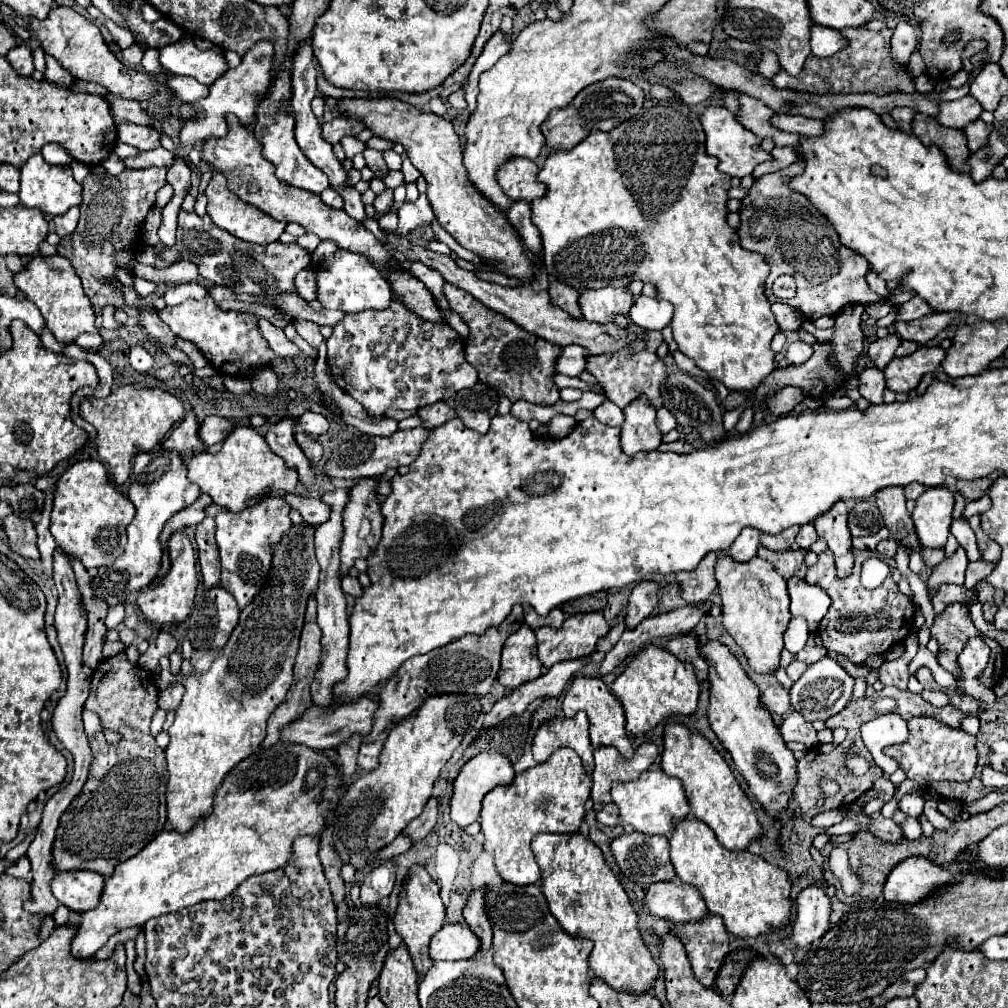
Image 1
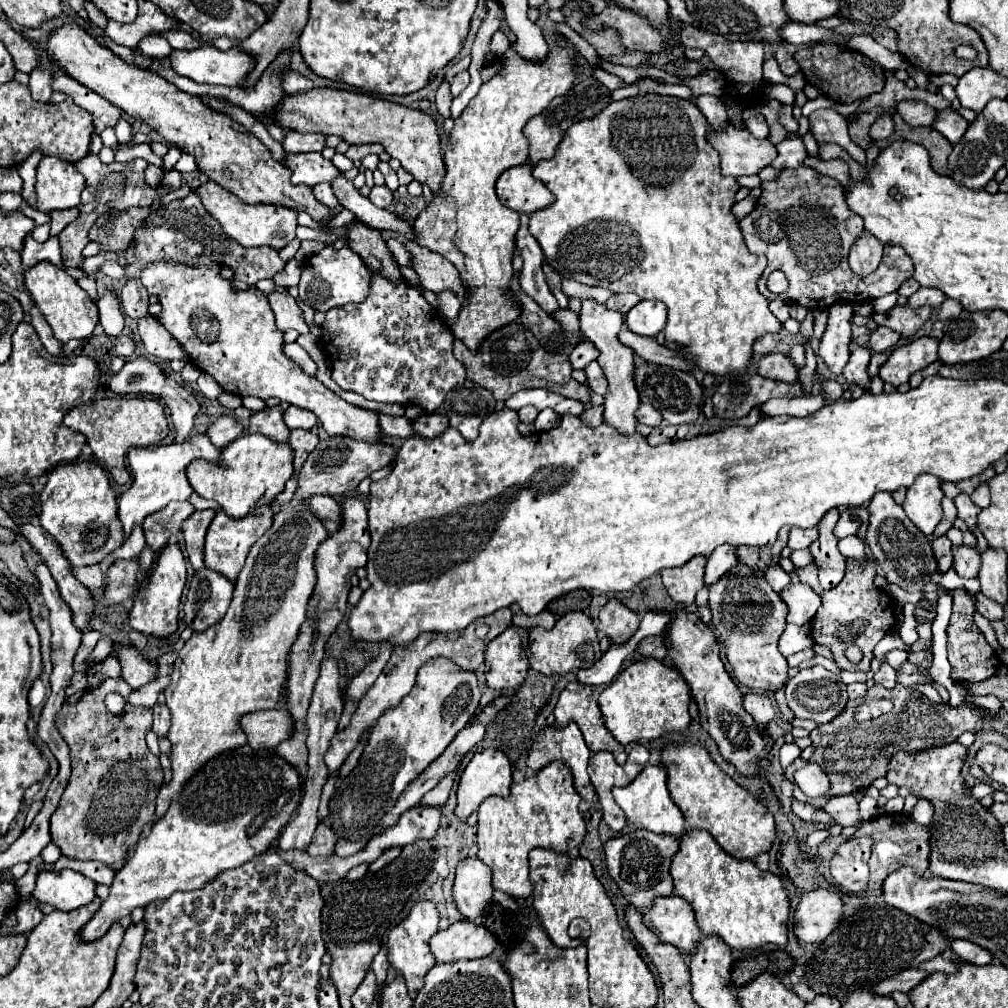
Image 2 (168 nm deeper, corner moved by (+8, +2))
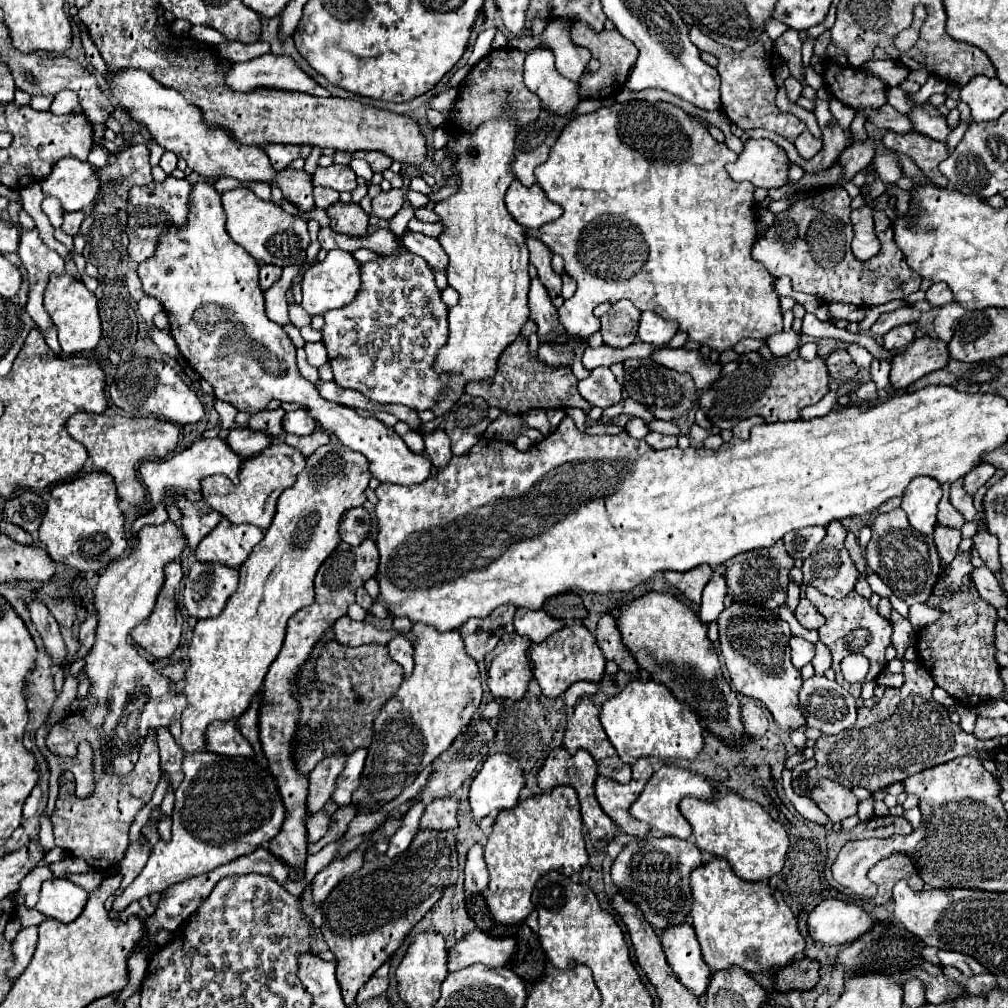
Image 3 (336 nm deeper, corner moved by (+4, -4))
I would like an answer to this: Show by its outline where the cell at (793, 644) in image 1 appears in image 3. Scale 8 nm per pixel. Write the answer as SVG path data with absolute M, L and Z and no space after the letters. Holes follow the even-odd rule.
M793 637L789 645L791 645L791 661L797 669L803 669L815 655L815 645L805 641L803 637Z

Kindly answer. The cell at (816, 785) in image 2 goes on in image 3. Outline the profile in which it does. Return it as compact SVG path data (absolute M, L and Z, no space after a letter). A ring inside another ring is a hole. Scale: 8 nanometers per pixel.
M785 768L782 773L782 784L787 799L793 803L793 807L795 807L807 821L813 821L813 823L817 823L817 825L825 825L825 823L829 821L827 815L825 815L809 797L801 797L801 795L797 795L797 793L793 791L793 787L791 787L792 770L793 769Z

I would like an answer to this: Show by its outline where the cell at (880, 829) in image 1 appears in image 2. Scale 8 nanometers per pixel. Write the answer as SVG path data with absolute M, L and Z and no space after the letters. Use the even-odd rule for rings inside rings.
M835 795L829 797L829 801L823 805L823 811L827 811L841 827L847 825L861 825L859 817L859 805L853 795Z

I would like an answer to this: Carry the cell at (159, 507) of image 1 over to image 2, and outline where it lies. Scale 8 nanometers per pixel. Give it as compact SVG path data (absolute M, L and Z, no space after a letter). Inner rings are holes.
M193 435L183 443L173 445L159 445L159 447L133 447L129 449L129 467L133 475L133 485L119 497L119 519L125 529L125 537L129 537L133 525L143 525L145 517L149 513L155 513L169 505L171 501L187 501L193 493L193 487L189 485L189 479L185 475L187 465L193 459L205 459L209 463L219 463L221 451L205 437L205 435Z

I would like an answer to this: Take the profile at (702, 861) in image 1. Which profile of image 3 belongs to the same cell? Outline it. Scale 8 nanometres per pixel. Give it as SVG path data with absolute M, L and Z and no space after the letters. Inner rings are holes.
M711 857L707 863L699 865L697 871L691 871L689 883L693 891L689 917L703 951L703 959L711 967L711 971L729 969L731 965L737 965L749 973L755 973L759 969L769 969L775 965L783 967L791 963L793 957L805 949L805 941L797 929L795 915L783 901L781 891L771 887L767 881L743 881L733 873L727 861L719 857Z

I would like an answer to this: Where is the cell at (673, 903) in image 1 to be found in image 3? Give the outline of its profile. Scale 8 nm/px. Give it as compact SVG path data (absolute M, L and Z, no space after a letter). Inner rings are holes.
M689 923L663 929L659 937L667 961L671 963L677 979L695 995L703 995L709 985L711 969L703 961L695 931Z

